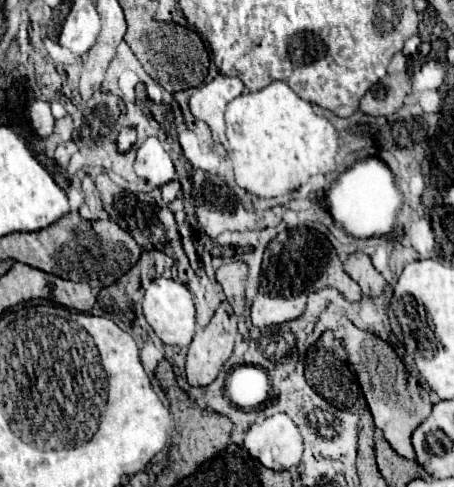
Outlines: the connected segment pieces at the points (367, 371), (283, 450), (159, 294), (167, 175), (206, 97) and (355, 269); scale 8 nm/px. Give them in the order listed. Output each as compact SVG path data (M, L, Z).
M344 320L344 346L348 352L348 360L356 370L358 382L362 386L362 392L366 396L368 408L374 416L374 424L376 428L380 428L388 440L388 444L404 458L414 460L414 448L412 448L412 432L416 430L416 426L420 426L420 422L424 422L426 416L420 414L412 414L414 406L412 406L412 398L408 394L408 376L406 376L406 368L400 360L400 356L394 352L394 348L384 342L380 336L372 334L372 332L364 332L360 328L356 328L350 320Z
M274 414L250 426L244 448L270 470L292 470L302 458L302 436L288 414Z
M158 278L152 282L152 286L146 290L144 302L142 302L142 310L144 316L148 320L148 324L154 328L156 336L170 346L188 346L196 334L196 312L194 312L194 302L192 302L192 294L190 290L176 282L176 280L166 280L166 278Z
M148 138L136 154L134 170L140 178L144 178L152 186L164 186L176 178L174 164L170 154L164 150L158 138Z
M220 74L212 82L198 86L196 92L192 94L190 110L198 120L206 122L212 128L212 136L216 142L226 142L224 112L228 102L240 96L242 90L244 84L240 78L230 78Z
M354 252L348 256L348 260L344 262L344 272L360 284L362 292L366 296L380 296L384 286L386 286L386 280L382 278L382 274L372 266L370 262L370 256L362 254L362 252Z

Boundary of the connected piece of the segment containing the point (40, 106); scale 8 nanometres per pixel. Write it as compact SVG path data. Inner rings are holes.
M36 100L32 106L30 106L30 120L32 120L32 126L36 130L36 134L40 138L46 138L52 134L54 130L54 116L50 112L50 104L44 102L44 100Z

